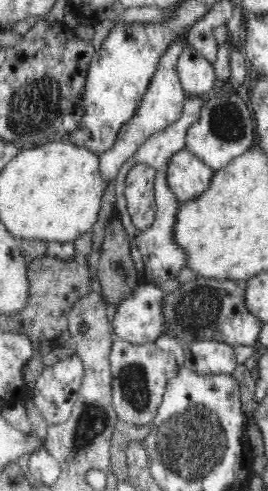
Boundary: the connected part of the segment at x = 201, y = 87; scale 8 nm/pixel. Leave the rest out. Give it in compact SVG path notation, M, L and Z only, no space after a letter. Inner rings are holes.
M188 45L178 58L176 70L188 97L203 96L213 90L217 82L213 64Z

